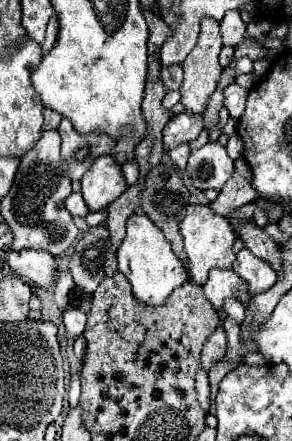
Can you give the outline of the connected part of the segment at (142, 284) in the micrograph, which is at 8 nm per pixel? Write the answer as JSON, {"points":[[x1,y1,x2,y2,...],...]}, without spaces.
{"points":[[131,215,127,221,127,235,117,249,119,271,125,273,131,283,133,295,145,305,161,305,175,287,183,285,189,275,183,269,179,257,173,253,171,243,163,237,161,229,147,215]]}

